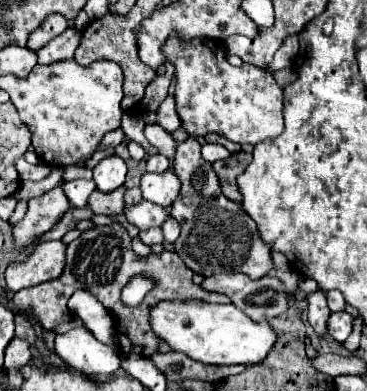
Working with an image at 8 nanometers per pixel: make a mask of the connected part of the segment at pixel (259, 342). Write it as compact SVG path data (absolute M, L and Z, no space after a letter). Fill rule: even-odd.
M202 301L158 303L150 313L152 329L174 351L208 365L256 365L266 359L276 343L276 331L268 321L252 321L234 305L210 305Z

